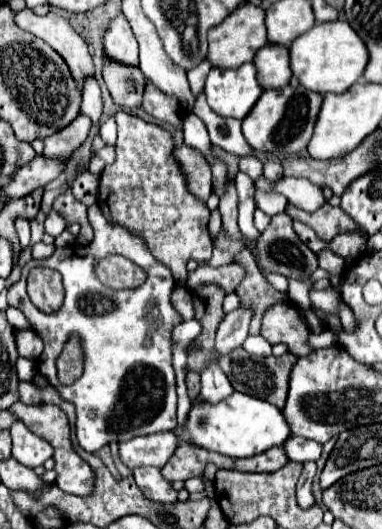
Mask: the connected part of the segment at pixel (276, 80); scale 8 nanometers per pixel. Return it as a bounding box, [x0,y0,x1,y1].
[255,44,291,88]

